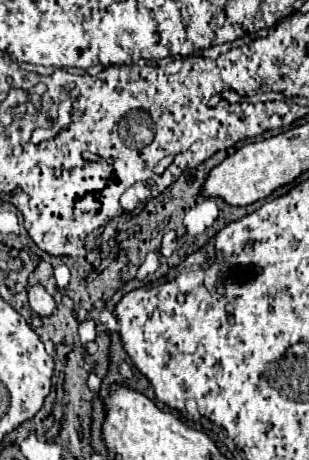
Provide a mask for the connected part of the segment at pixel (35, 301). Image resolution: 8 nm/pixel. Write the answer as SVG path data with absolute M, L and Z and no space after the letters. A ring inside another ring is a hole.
M35 283L27 289L27 299L29 299L31 311L37 313L39 317L51 317L57 311L53 297L45 291L45 287L41 283Z

